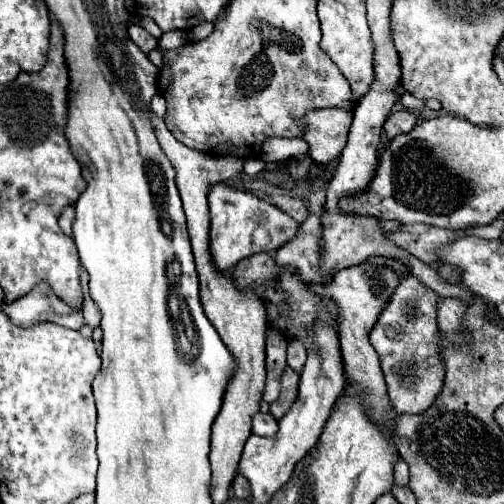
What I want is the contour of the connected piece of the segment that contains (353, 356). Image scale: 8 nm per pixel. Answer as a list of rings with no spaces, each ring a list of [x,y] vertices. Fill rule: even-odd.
[[[372,263],[352,265],[352,267],[346,267],[346,269],[340,269],[334,275],[334,281],[330,283],[332,291],[328,295],[340,307],[338,339],[340,339],[346,383],[350,387],[354,387],[356,391],[362,391],[360,397],[362,397],[362,403],[364,403],[366,411],[370,413],[372,421],[386,427],[386,429],[392,427],[392,419],[396,417],[396,413],[390,405],[388,393],[386,393],[386,383],[384,383],[384,375],[382,375],[382,369],[380,369],[378,353],[370,345],[368,335],[370,335],[380,311],[390,301],[390,297],[394,295],[394,289],[398,287],[400,279],[402,279],[402,275],[398,275],[396,271],[382,267],[382,265],[372,265]]]

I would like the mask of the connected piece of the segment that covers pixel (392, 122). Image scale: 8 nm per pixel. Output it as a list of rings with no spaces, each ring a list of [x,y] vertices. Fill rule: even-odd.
[[[406,109],[402,111],[396,111],[392,113],[386,123],[384,123],[384,131],[388,135],[388,139],[394,139],[396,135],[402,135],[402,133],[408,133],[414,125],[418,123],[418,117]]]

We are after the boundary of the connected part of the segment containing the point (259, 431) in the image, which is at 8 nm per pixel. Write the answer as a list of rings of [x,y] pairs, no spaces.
[[[258,413],[254,417],[254,433],[256,435],[274,435],[278,431],[278,421],[272,415]]]

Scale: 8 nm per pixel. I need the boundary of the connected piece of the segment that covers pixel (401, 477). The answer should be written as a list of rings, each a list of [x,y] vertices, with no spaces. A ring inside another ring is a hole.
[[[398,457],[396,465],[394,465],[394,477],[398,485],[408,485],[408,465],[402,457]]]

